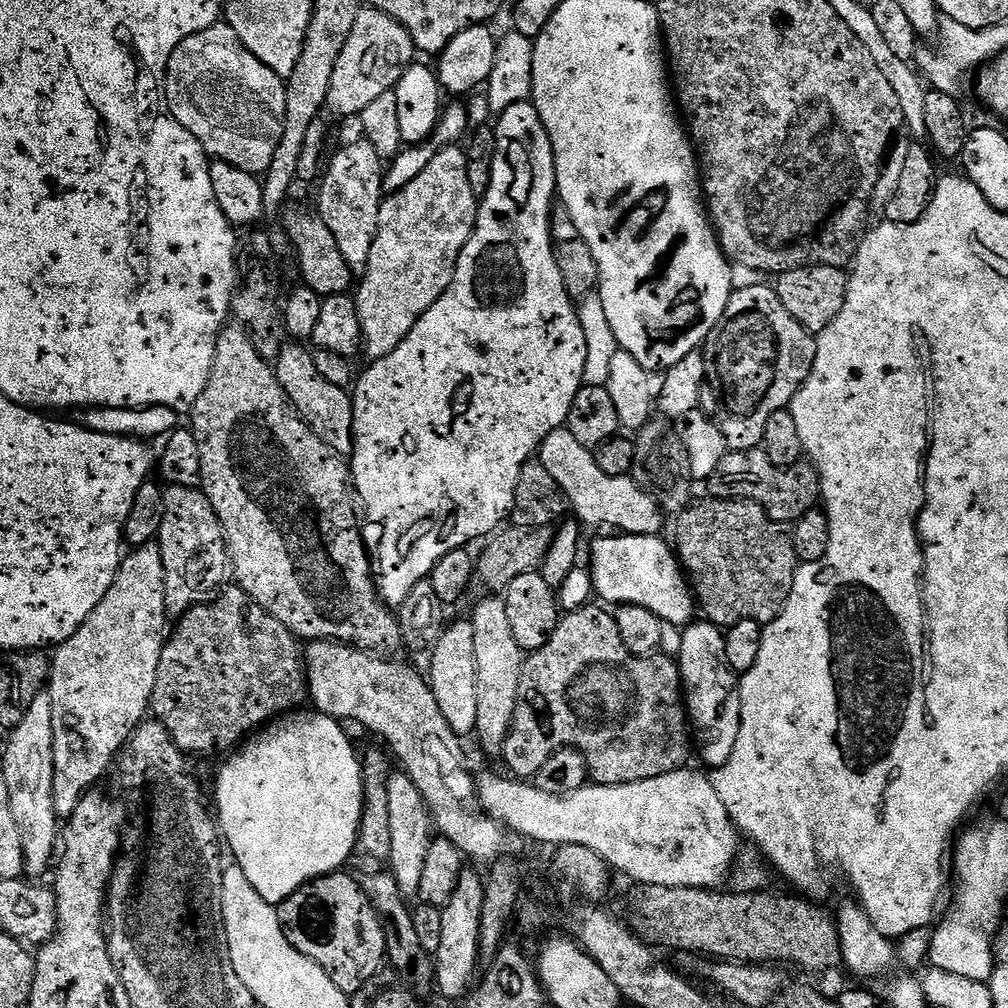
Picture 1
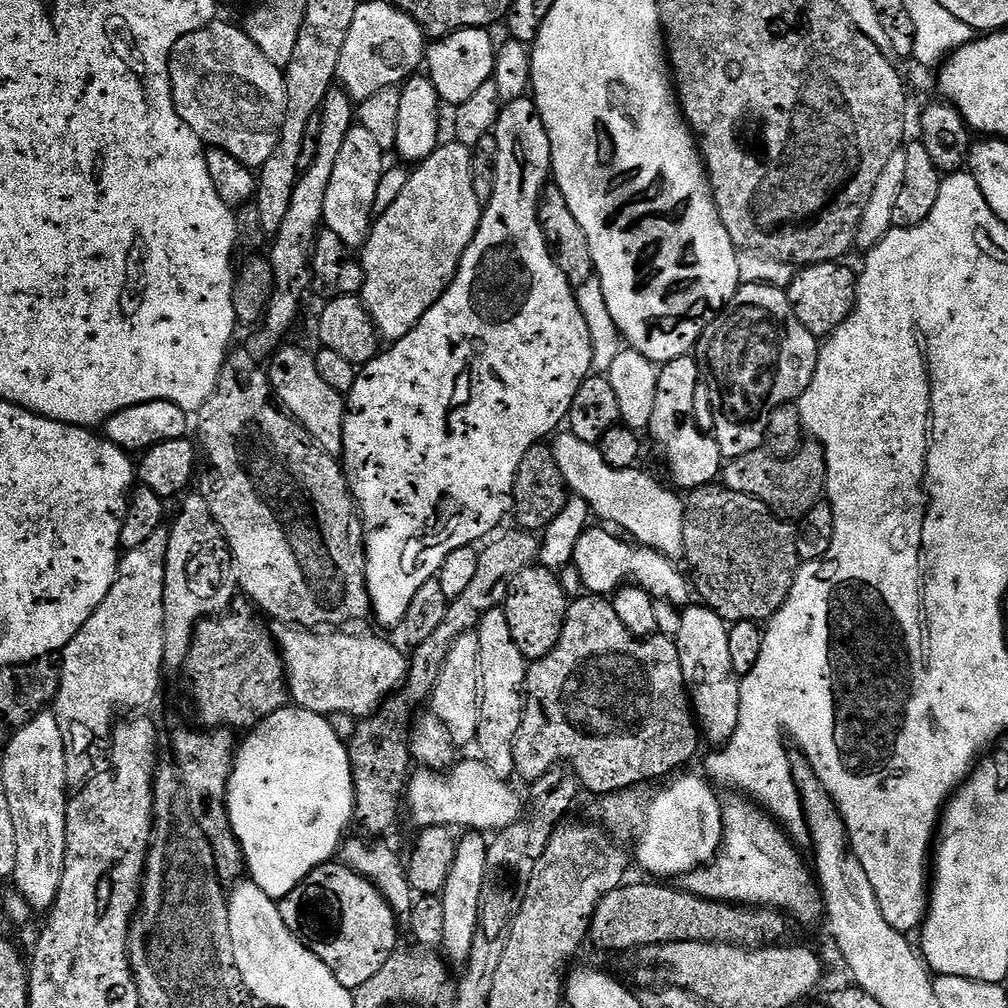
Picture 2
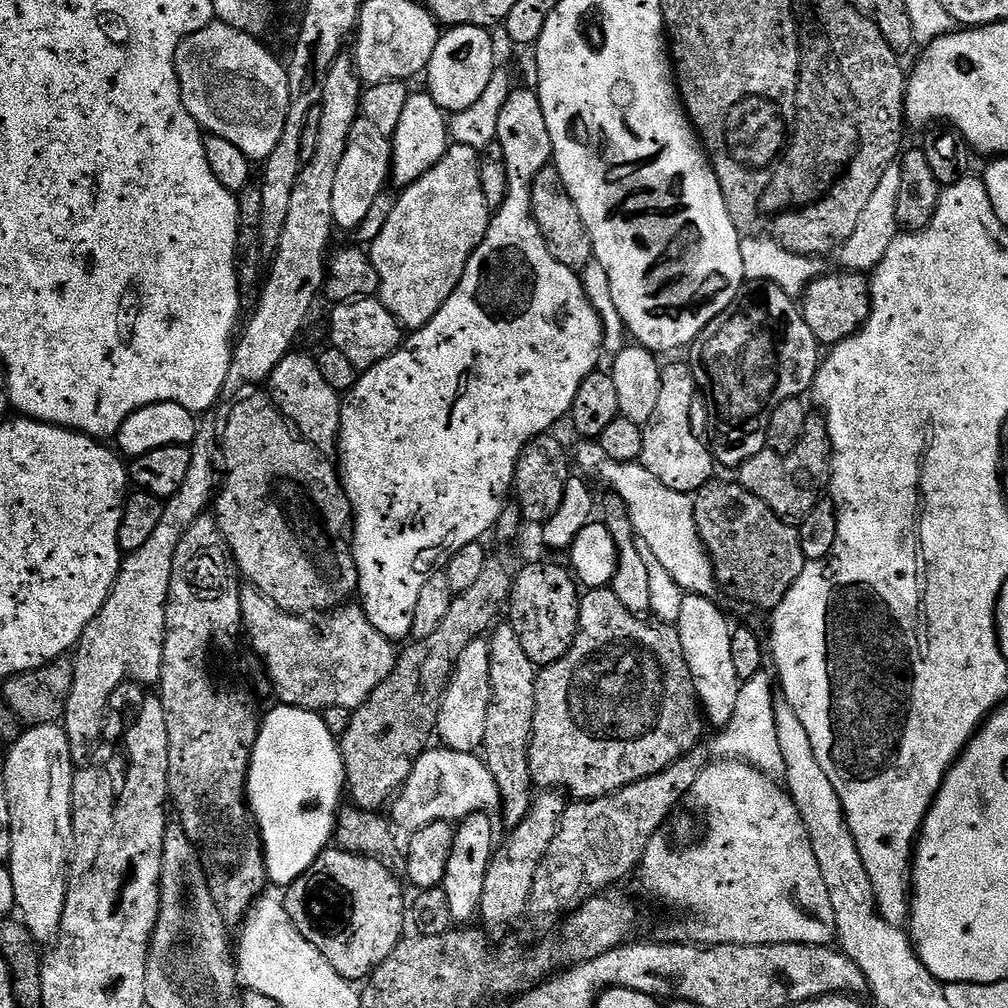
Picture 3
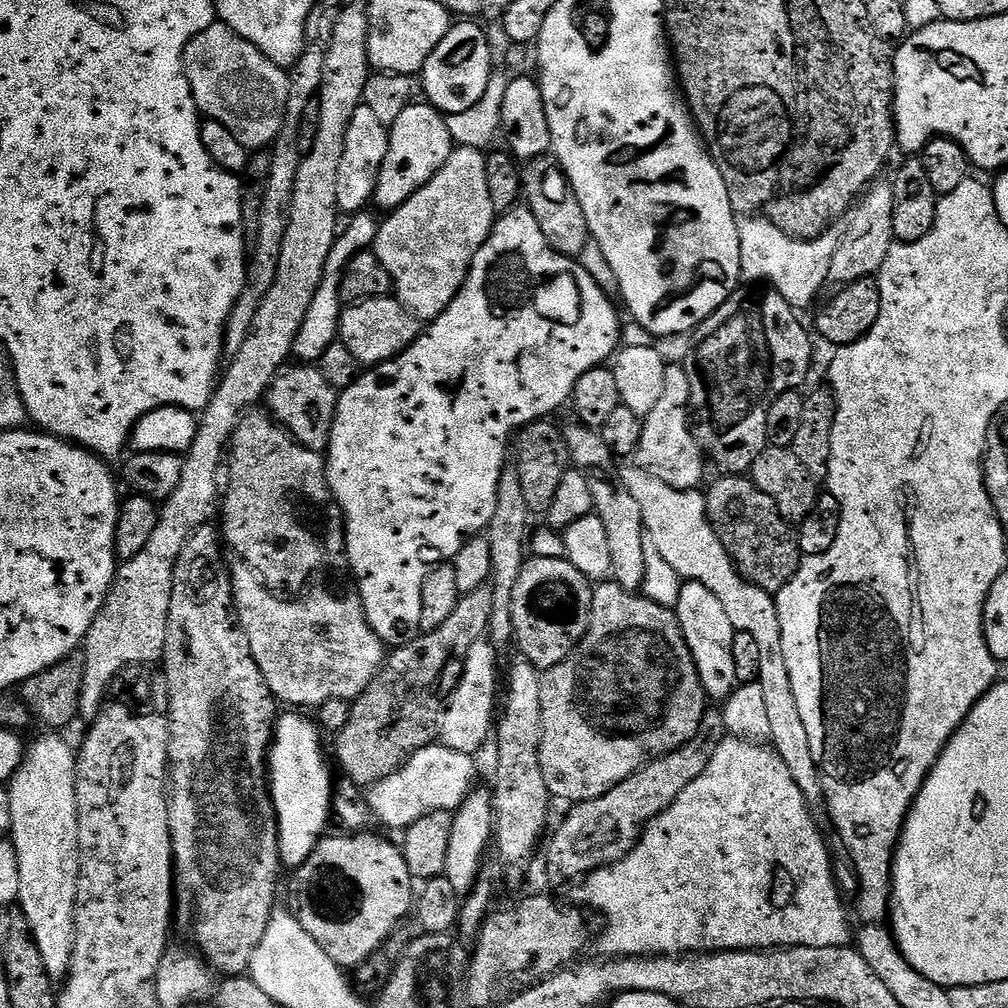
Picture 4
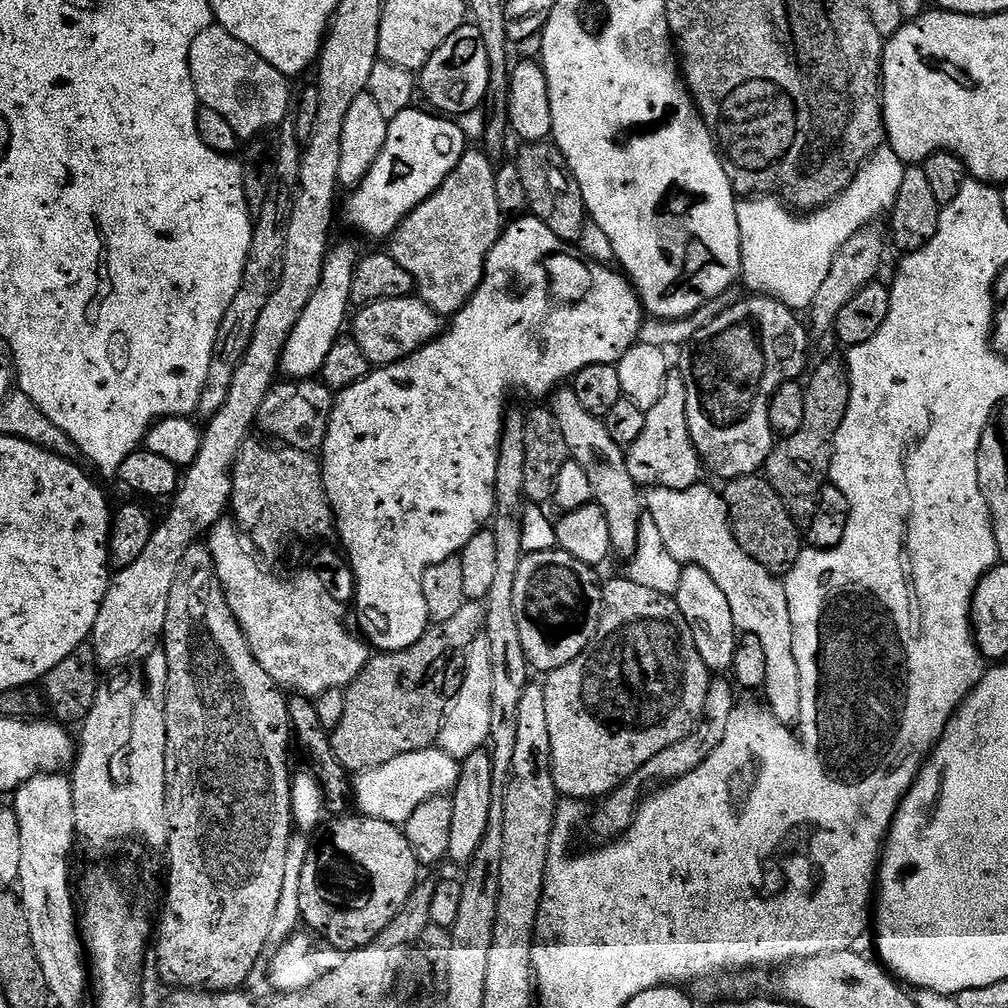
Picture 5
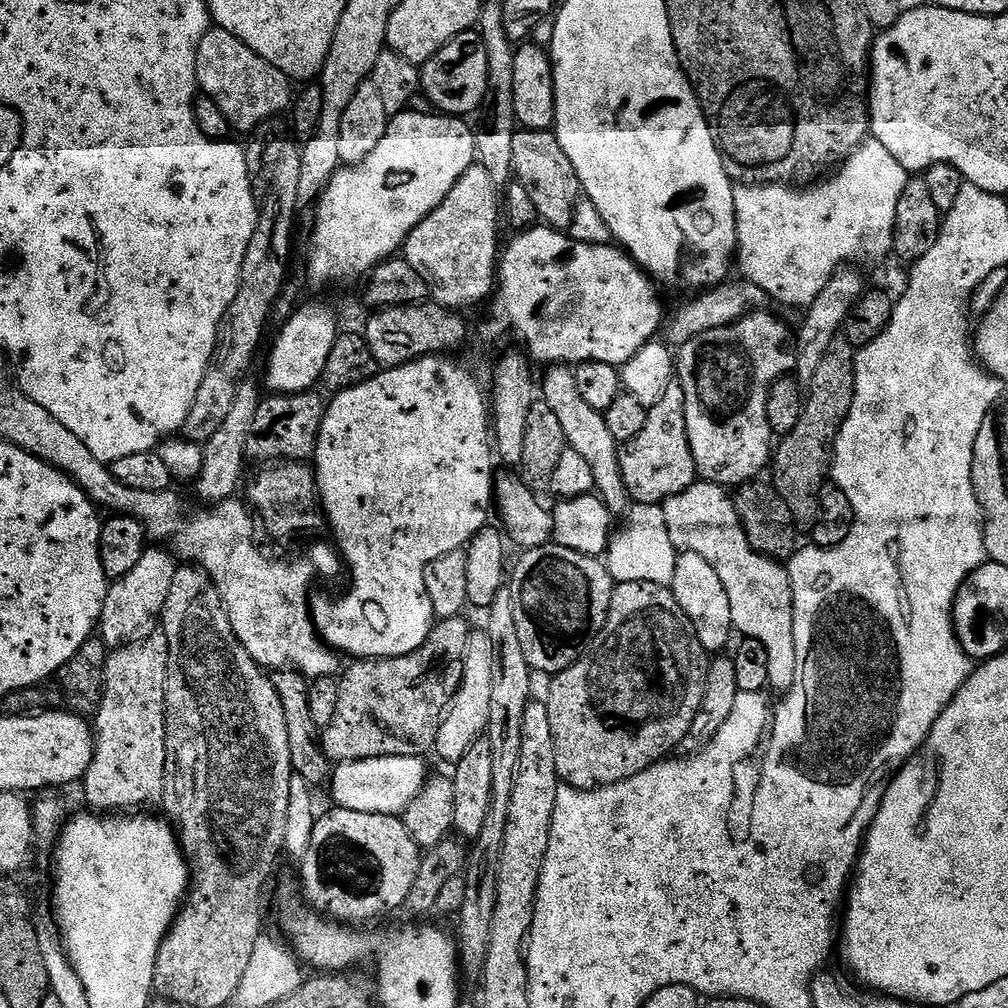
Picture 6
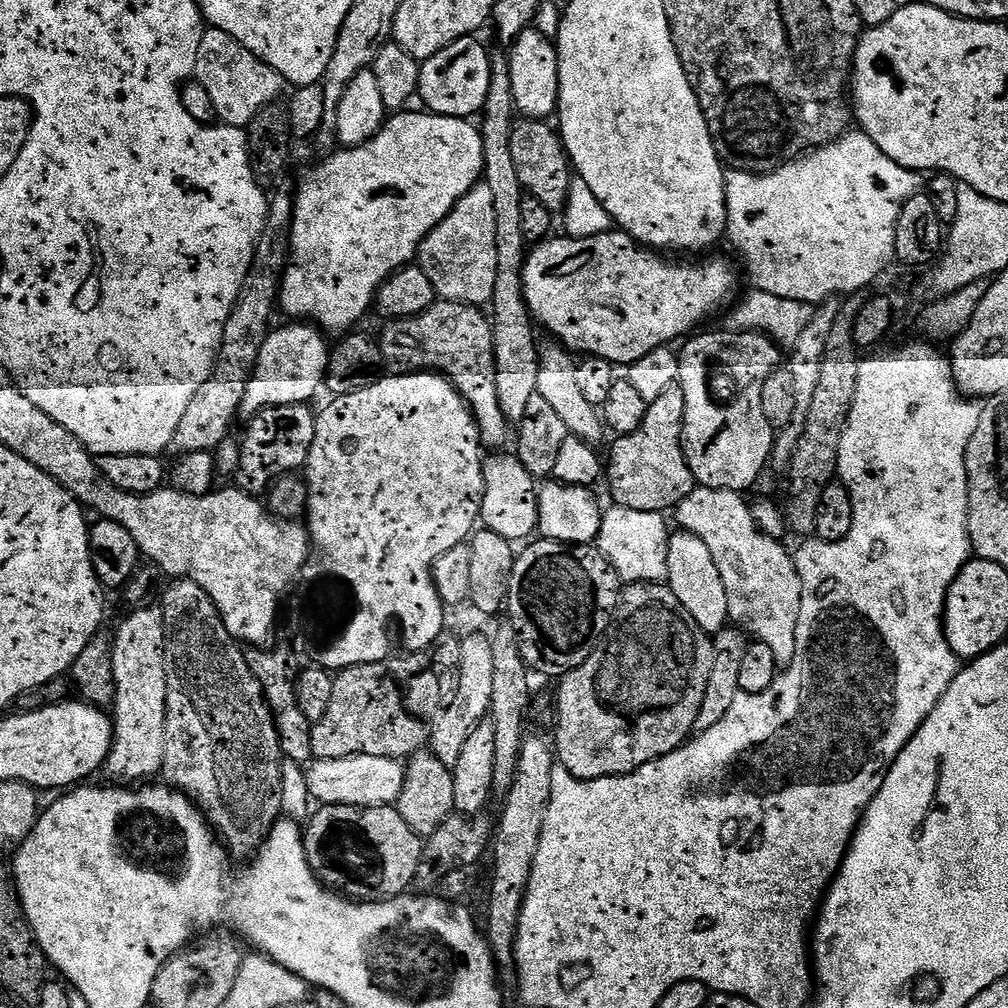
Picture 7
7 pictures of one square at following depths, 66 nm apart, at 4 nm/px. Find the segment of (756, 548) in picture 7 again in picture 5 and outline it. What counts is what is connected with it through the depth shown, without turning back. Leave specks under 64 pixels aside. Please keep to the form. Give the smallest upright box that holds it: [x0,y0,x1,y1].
[646,482,802,725]

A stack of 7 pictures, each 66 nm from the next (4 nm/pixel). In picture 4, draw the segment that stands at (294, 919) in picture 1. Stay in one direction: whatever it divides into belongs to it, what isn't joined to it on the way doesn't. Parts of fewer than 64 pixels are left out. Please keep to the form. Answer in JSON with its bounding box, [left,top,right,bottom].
[289,831,414,970]

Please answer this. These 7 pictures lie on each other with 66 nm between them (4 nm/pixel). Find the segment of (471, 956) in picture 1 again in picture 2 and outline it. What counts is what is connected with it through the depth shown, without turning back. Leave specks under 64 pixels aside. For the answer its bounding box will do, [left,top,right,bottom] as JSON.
[442,830,490,965]

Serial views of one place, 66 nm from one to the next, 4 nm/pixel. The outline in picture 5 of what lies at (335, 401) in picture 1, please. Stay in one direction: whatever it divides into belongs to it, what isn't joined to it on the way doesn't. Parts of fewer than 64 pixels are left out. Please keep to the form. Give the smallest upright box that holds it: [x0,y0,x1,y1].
[255,378,334,453]

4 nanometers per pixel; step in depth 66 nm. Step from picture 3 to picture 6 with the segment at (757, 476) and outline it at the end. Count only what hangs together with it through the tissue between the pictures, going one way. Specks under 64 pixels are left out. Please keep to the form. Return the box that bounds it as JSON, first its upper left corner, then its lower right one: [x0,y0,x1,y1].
[770,334,857,534]

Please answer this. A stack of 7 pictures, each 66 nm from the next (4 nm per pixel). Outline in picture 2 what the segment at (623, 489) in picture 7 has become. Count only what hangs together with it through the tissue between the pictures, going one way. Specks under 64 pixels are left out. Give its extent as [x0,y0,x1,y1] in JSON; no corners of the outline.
[646,355,722,489]

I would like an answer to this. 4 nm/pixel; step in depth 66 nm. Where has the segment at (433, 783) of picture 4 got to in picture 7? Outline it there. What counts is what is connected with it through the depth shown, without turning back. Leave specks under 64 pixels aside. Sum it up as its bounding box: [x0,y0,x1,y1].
[305,755,404,807]

